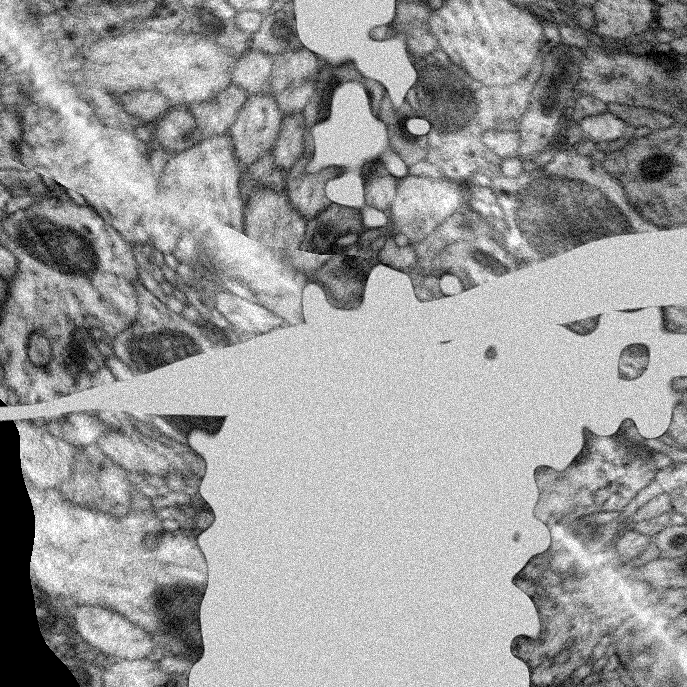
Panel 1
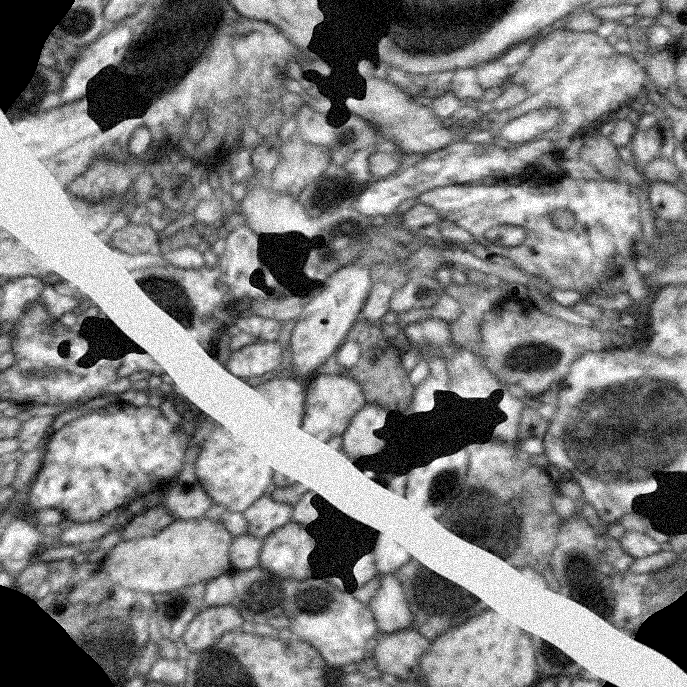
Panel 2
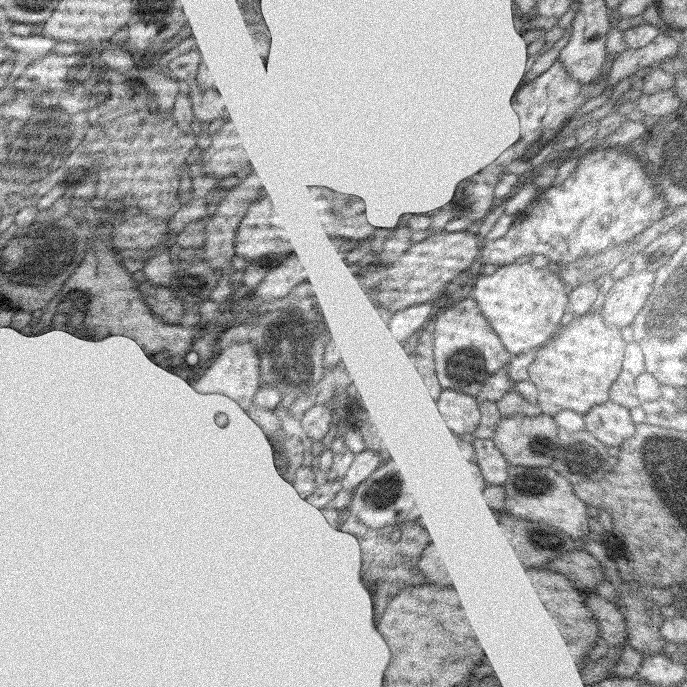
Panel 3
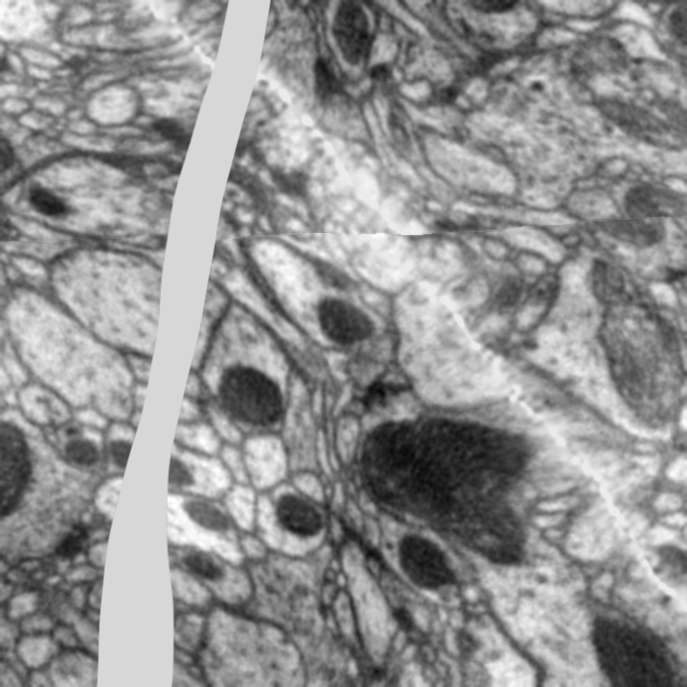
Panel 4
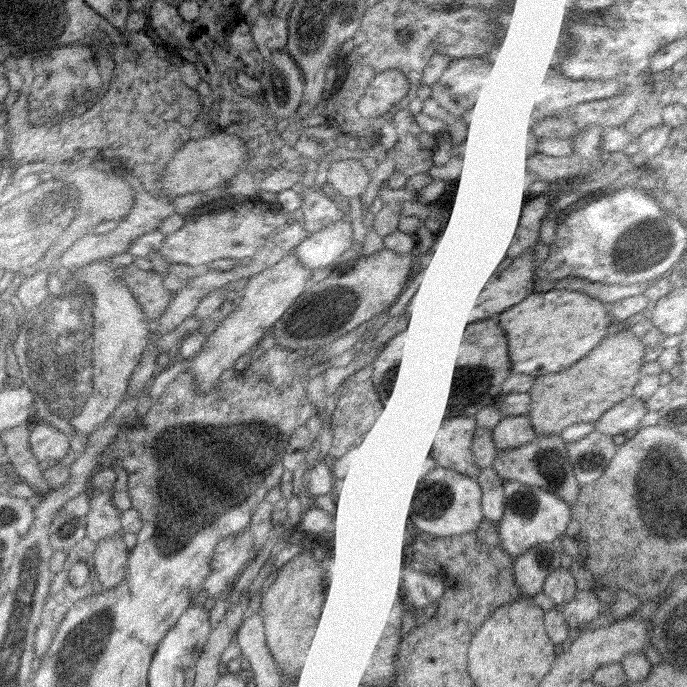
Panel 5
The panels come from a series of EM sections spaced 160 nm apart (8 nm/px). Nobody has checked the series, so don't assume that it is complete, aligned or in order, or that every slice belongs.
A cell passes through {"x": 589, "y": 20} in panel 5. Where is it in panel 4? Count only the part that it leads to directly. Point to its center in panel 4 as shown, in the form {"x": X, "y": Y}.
{"x": 19, "y": 16}

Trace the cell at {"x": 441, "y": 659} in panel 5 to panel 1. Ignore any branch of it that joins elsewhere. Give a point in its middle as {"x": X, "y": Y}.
{"x": 454, "y": 108}

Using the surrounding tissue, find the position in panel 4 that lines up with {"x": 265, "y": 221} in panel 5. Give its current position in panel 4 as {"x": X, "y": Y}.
{"x": 433, "y": 252}

